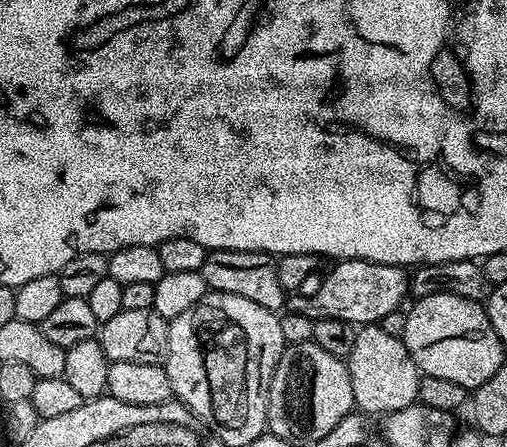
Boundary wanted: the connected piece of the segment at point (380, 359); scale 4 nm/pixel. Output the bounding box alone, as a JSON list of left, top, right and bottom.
[345,323,421,415]

